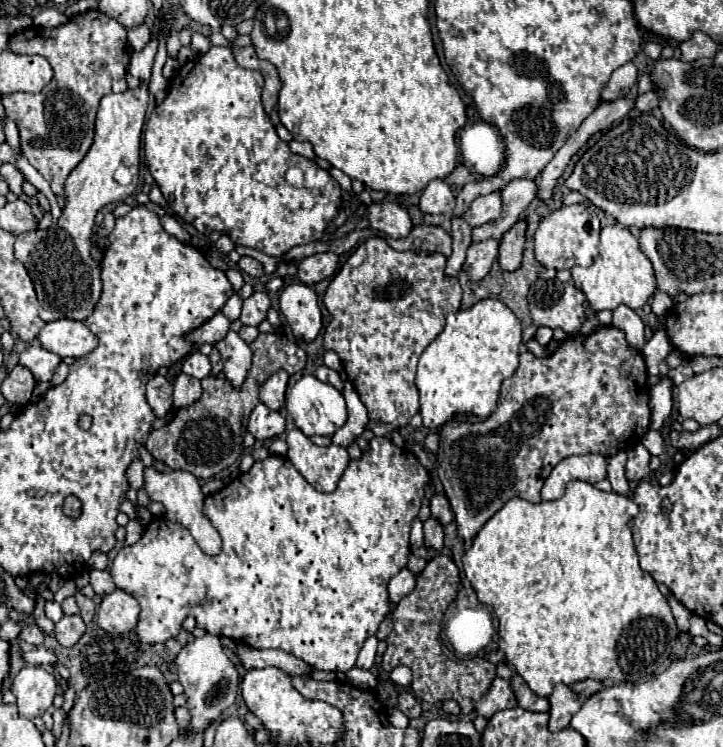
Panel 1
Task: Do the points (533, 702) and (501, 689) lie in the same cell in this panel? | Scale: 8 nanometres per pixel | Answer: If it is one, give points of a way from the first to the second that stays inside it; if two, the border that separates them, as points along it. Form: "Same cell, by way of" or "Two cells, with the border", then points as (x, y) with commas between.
Two cells, with the border (510, 680), (511, 687), (513, 688), (513, 693), (517, 698), (518, 706)

